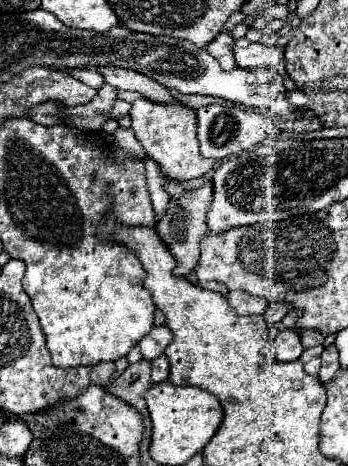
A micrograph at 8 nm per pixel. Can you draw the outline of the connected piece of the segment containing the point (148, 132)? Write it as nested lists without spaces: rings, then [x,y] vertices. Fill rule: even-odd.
[[[140,98],[132,104],[130,118],[132,118],[132,130],[136,132],[138,142],[144,146],[146,154],[160,164],[166,178],[178,180],[178,182],[192,180],[192,178],[200,178],[202,174],[214,168],[214,160],[204,158],[198,150],[196,112],[192,108],[174,106],[174,104],[162,106],[146,98]]]

